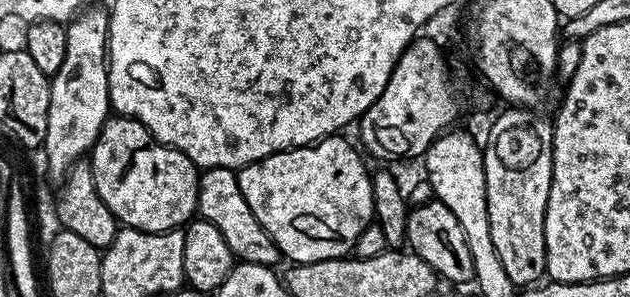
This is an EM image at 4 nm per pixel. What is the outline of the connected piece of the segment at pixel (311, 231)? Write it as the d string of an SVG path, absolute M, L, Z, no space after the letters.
M345 136L321 138L318 142L312 142L310 146L294 146L291 150L275 152L263 160L242 166L236 171L237 179L239 180L239 192L243 196L243 200L247 200L247 205L251 208L251 212L255 212L255 220L259 220L259 224L268 232L271 236L271 240L275 240L275 244L280 248L282 255L284 255L286 259L290 258L288 260L290 263L318 262L319 260L344 258L352 251L349 249L360 240L361 233L368 228L369 222L371 226L371 223L374 221L373 179L371 177L371 170L365 167L364 160L357 155L358 147L356 145L353 147L347 139L341 137Z

